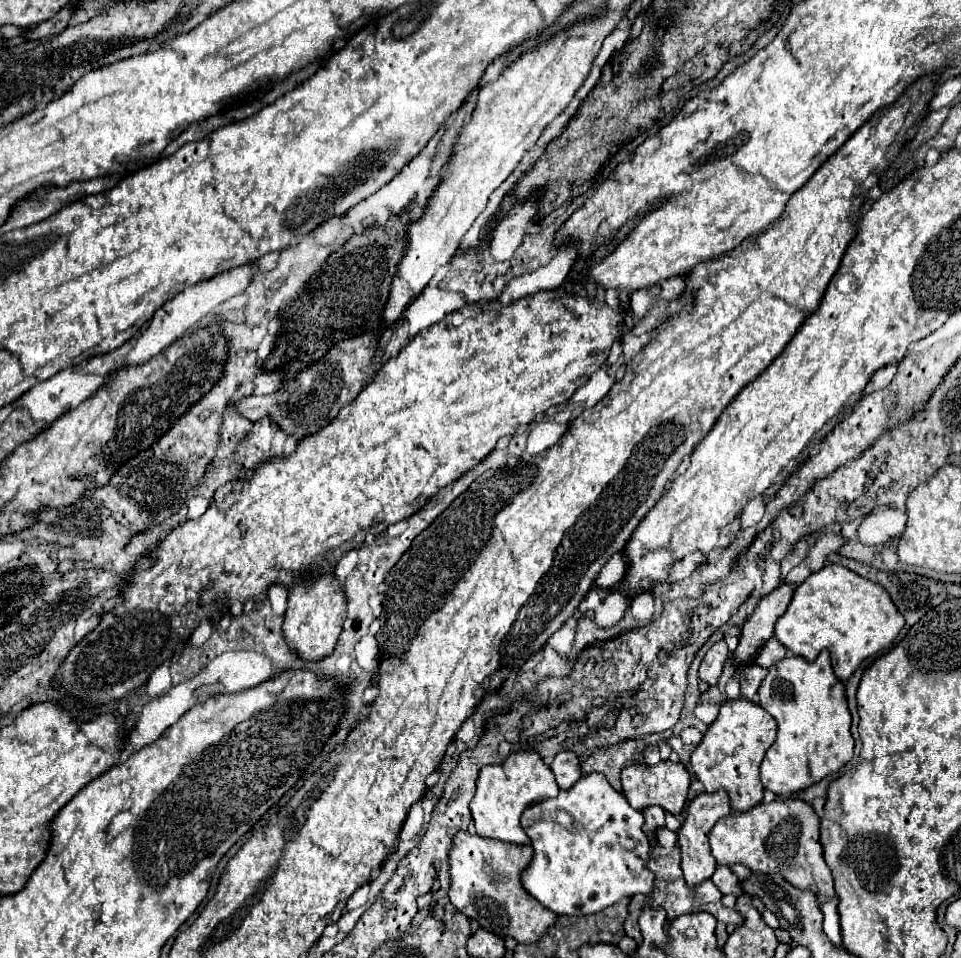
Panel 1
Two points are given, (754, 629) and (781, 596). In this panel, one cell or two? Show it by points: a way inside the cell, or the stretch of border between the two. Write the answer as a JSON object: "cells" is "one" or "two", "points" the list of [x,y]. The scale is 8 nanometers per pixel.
{"cells":"one","points":[[758,626]]}

